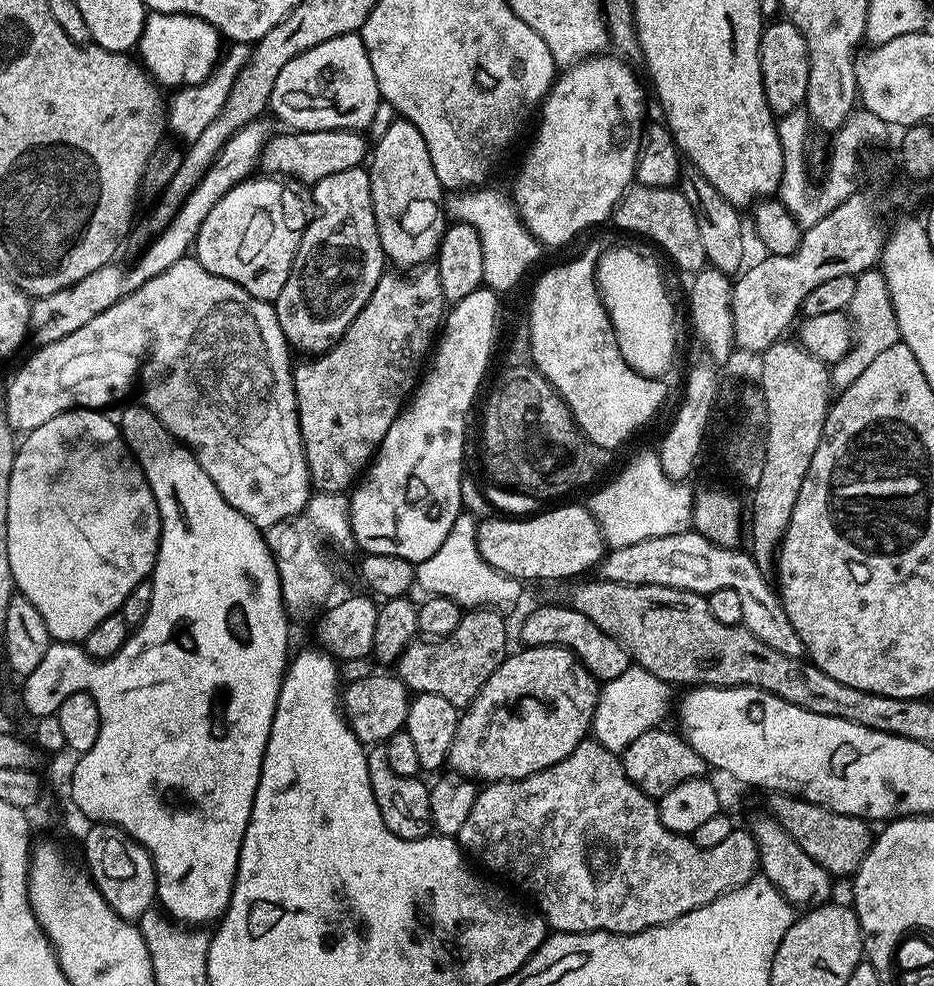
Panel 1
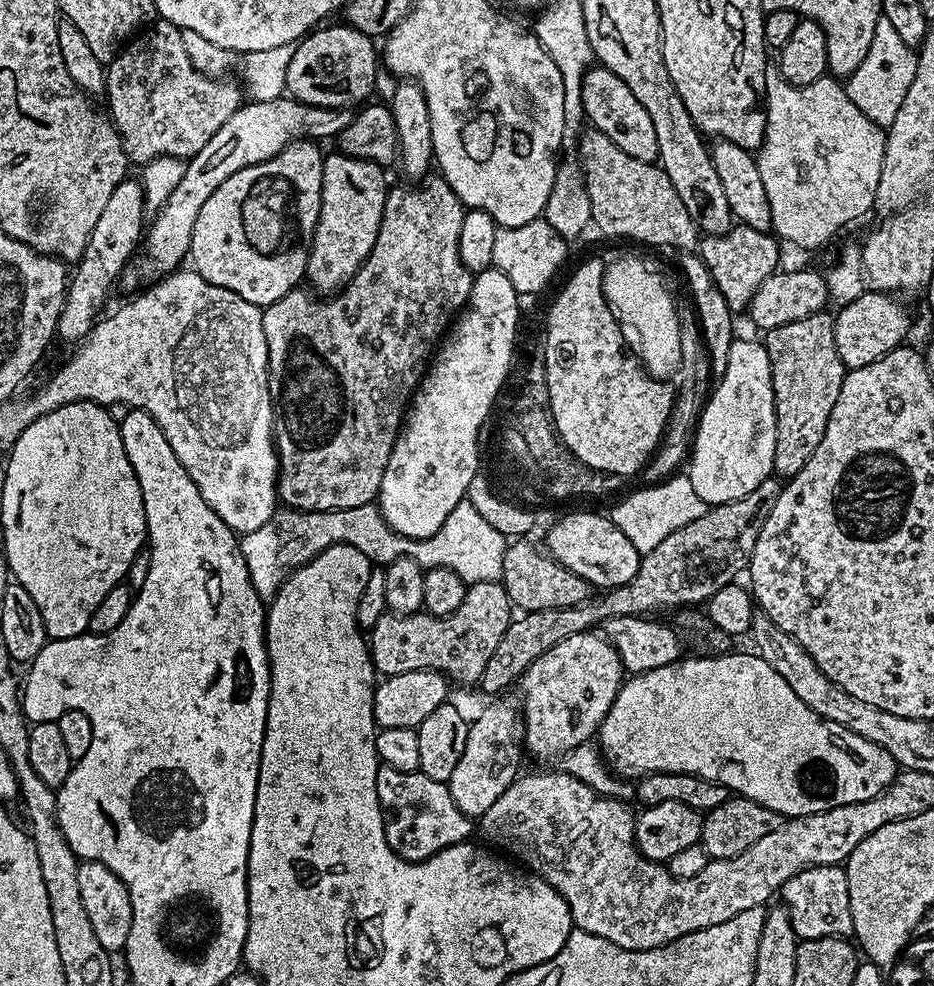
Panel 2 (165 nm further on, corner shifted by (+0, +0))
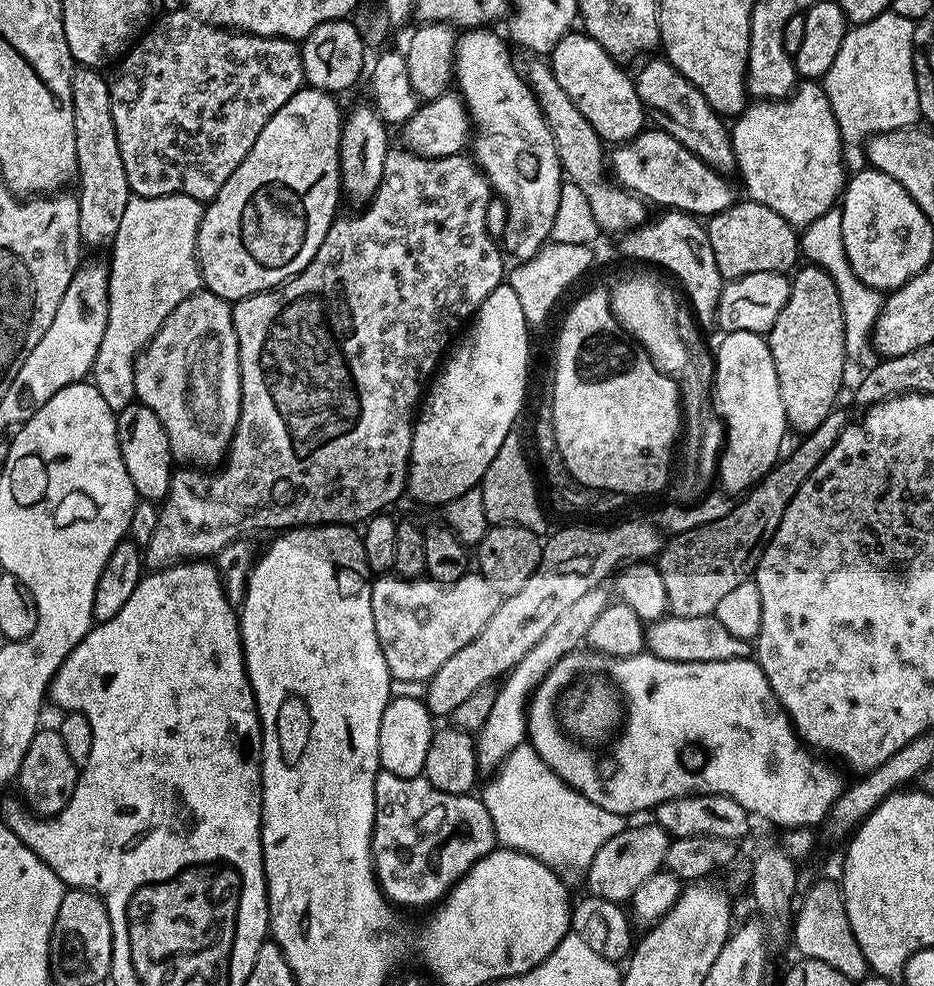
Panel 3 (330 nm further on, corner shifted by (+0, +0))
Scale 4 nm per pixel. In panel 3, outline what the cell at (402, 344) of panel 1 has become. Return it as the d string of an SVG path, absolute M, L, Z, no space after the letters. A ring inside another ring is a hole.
M393 147L386 154L386 170L382 182L371 200L363 205L364 212L357 216L337 215L326 238L322 238L322 246L318 246L318 254L314 254L306 270L291 276L285 284L279 284L277 288L247 296L232 304L234 334L238 334L238 366L242 382L238 426L232 435L228 455L224 457L219 470L180 466L173 471L172 480L168 484L168 494L159 505L160 517L158 526L154 526L154 536L142 548L142 564L148 572L160 572L185 560L215 557L230 542L241 539L245 534L252 534L248 532L256 532L259 528L287 530L321 524L356 526L356 523L359 525L368 521L371 516L391 509L388 507L400 495L405 495L414 417L425 395L426 385L437 371L449 347L448 336L455 337L461 331L462 325L471 321L482 302L486 302L486 294L497 288L506 276L501 245L486 230L486 206L492 199L494 193L491 184L467 155L426 158L415 156L403 147Z

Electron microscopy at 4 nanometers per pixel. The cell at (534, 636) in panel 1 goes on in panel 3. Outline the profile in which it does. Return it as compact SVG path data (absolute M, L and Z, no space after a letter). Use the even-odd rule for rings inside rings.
M671 614L660 620L651 621L644 633L647 655L657 656L666 662L726 662L746 660L753 655L754 648L749 641L730 634L715 614L698 618L682 618Z

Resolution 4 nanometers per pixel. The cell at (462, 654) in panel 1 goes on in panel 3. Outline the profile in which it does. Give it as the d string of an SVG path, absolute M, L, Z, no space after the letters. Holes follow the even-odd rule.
M469 570L458 582L443 584L437 580L421 578L418 580L405 580L395 574L380 574L372 580L372 593L370 594L370 610L374 610L374 630L378 634L378 646L382 646L382 658L386 658L386 666L393 681L421 680L427 682L434 674L462 646L470 646L478 634L490 622L494 610L498 610L502 597L486 578L482 578L479 571Z

